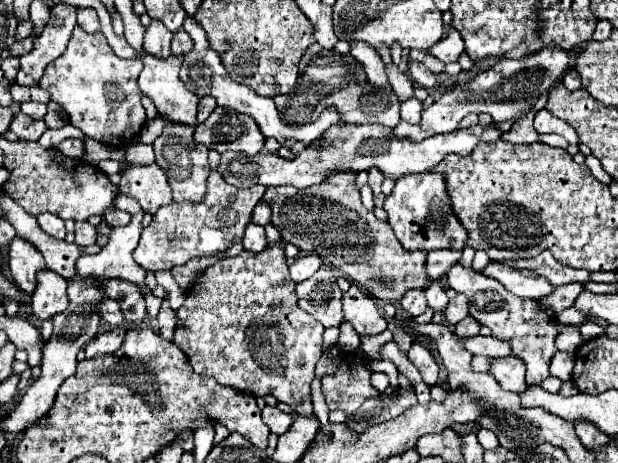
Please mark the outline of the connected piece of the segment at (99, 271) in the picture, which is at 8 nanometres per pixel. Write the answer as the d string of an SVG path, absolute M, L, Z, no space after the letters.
M141 210L139 214L133 216L129 226L123 228L113 228L109 234L107 246L95 256L81 256L77 260L77 270L81 276L95 276L97 284L117 278L117 280L127 280L133 284L143 284L147 270L137 266L133 260L133 250L137 248L137 240L141 234L141 218L145 212Z

